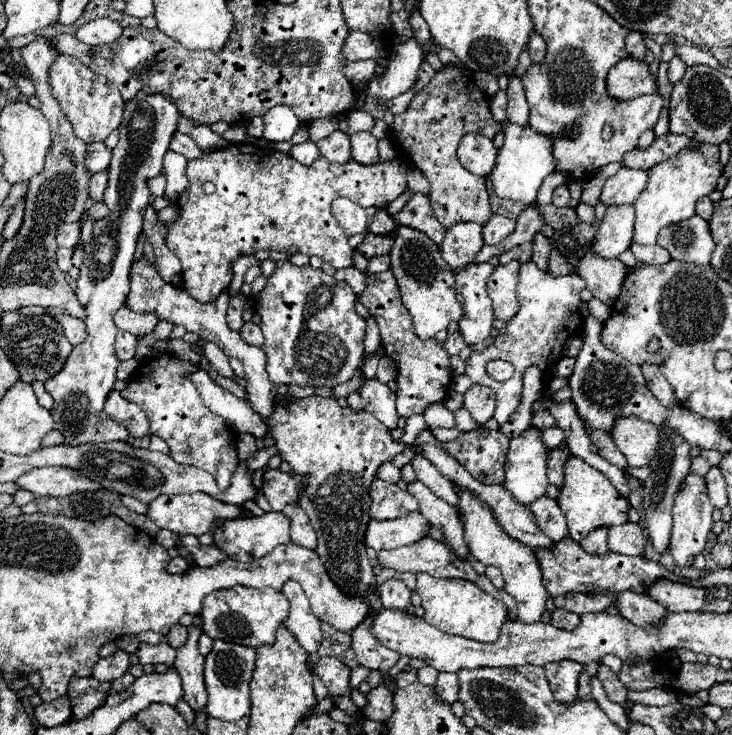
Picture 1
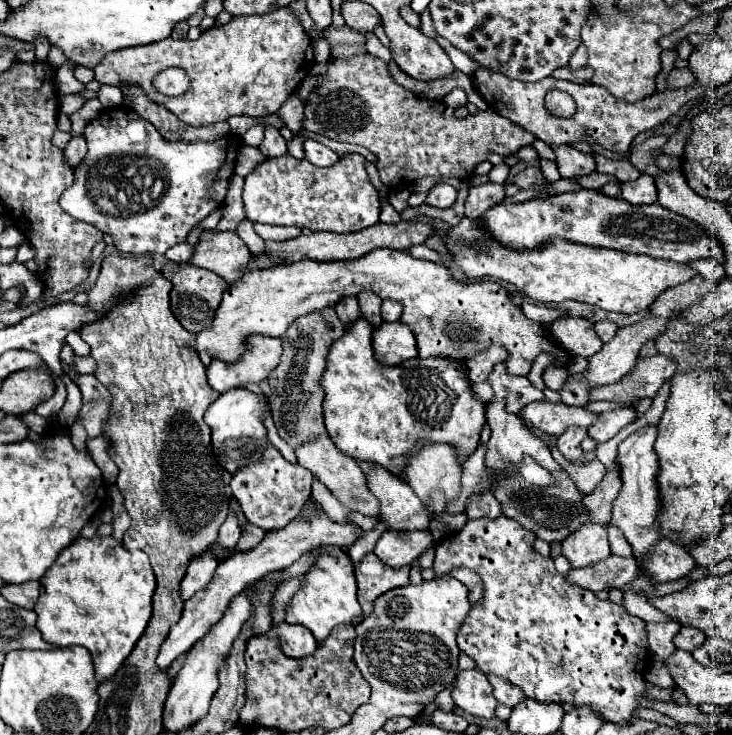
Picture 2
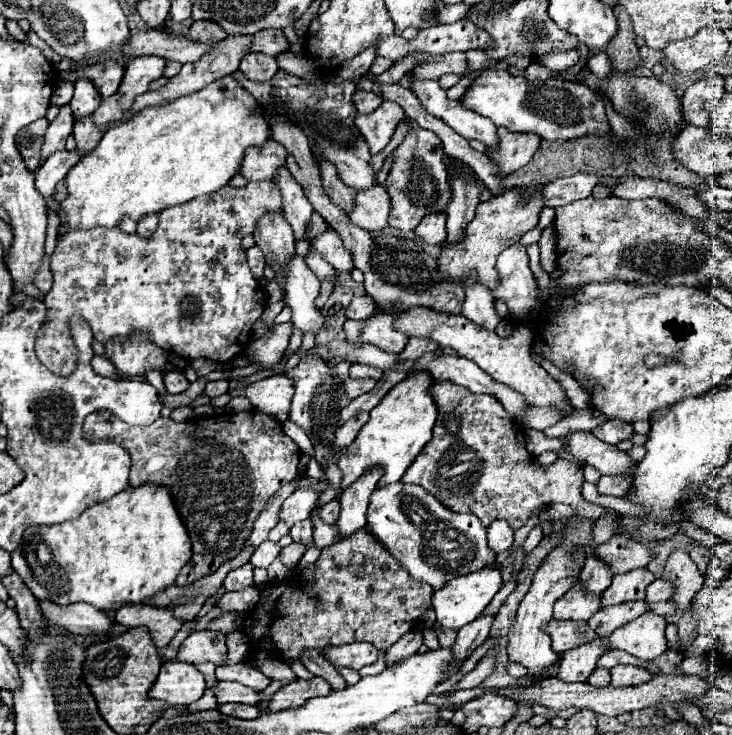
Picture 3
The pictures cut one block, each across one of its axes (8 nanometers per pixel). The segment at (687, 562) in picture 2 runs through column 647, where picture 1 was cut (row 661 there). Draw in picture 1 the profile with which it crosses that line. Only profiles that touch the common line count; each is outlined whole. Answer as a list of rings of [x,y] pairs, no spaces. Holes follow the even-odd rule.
[[[560,660],[546,664],[544,670],[548,676],[548,684],[554,692],[554,698],[564,704],[572,704],[574,698],[578,698],[578,678],[584,666],[572,660]]]

